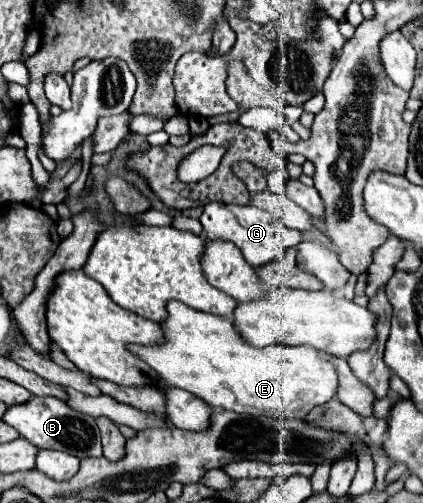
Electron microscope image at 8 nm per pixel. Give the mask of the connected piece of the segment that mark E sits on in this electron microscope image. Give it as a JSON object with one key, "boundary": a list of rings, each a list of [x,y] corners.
{"boundary":[[[178,300],[168,302],[168,316],[160,322],[162,342],[154,346],[132,344],[128,350],[148,362],[152,370],[160,374],[160,378],[168,386],[178,386],[198,396],[212,408],[232,410],[238,414],[254,414],[254,416],[270,416],[270,418],[303,419],[314,406],[328,402],[336,392],[336,370],[328,364],[318,350],[308,346],[282,346],[272,344],[264,348],[256,348],[240,340],[234,332],[232,322],[228,318],[220,318],[214,314],[204,314],[194,310]]]}

